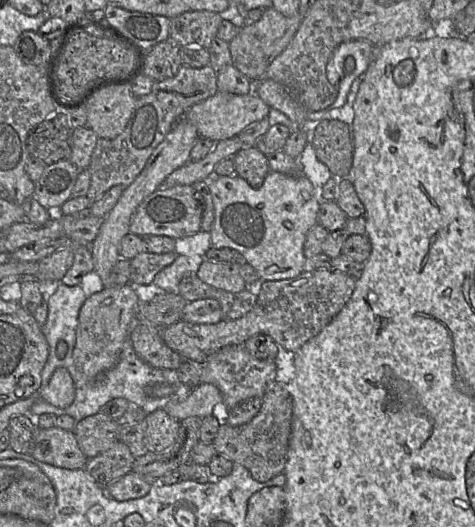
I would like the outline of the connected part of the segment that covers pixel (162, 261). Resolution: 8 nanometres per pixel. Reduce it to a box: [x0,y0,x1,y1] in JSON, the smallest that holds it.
[130,252,177,285]

